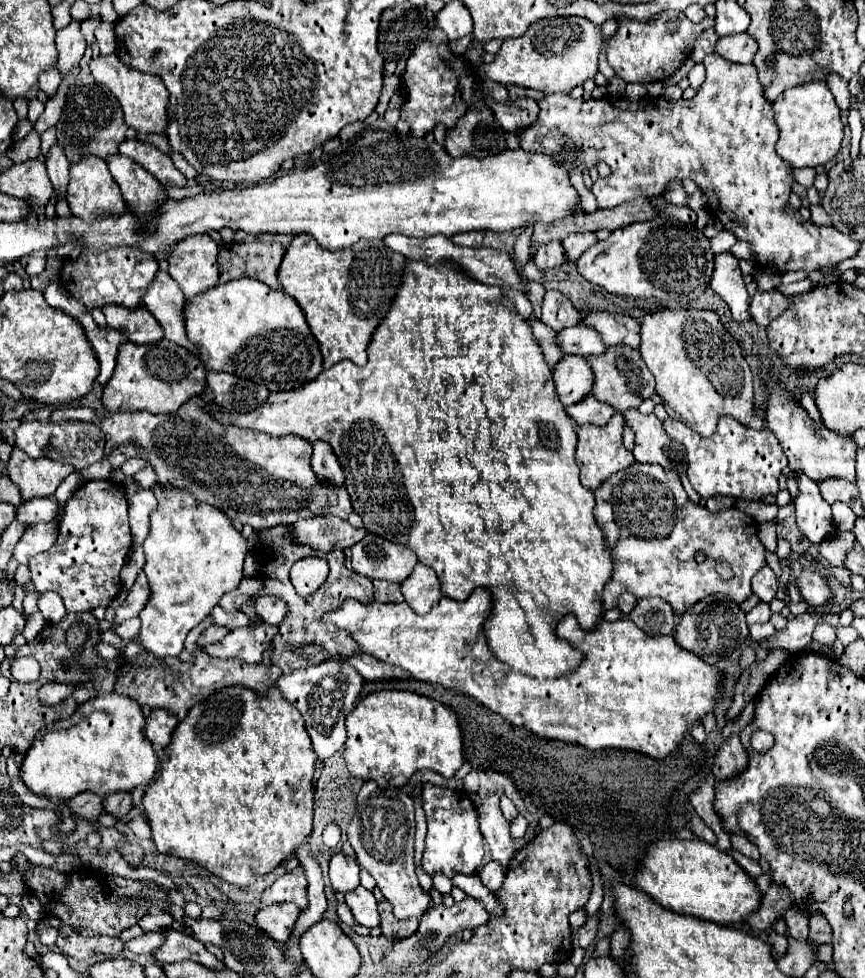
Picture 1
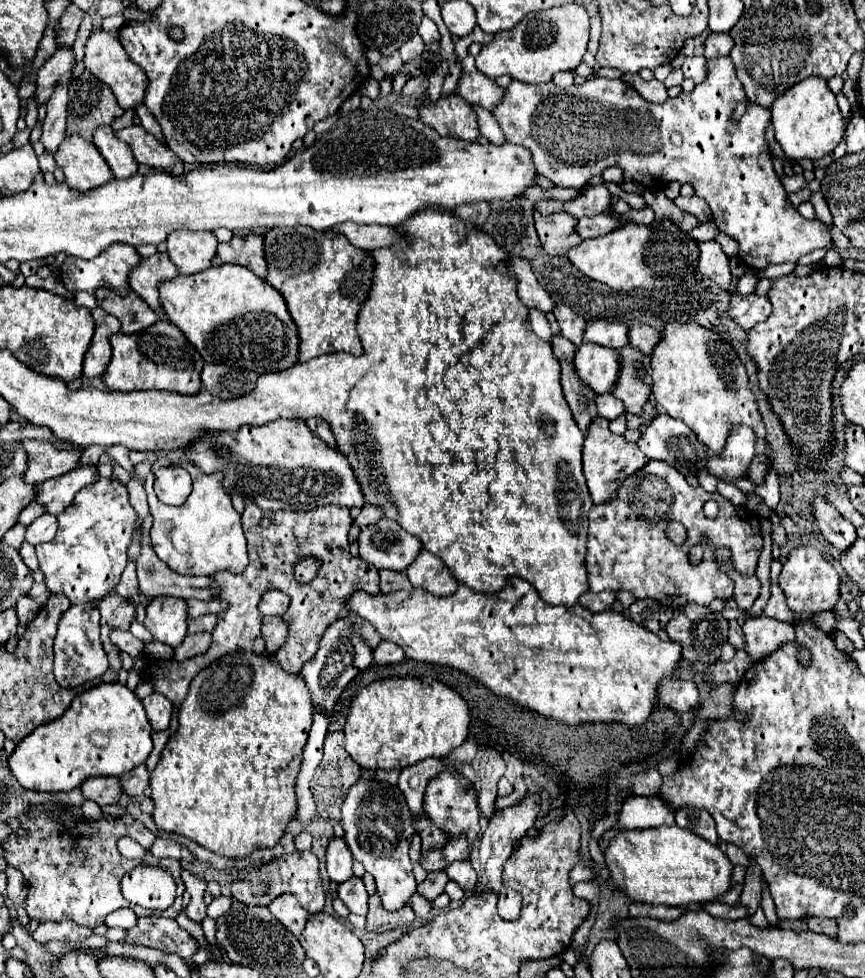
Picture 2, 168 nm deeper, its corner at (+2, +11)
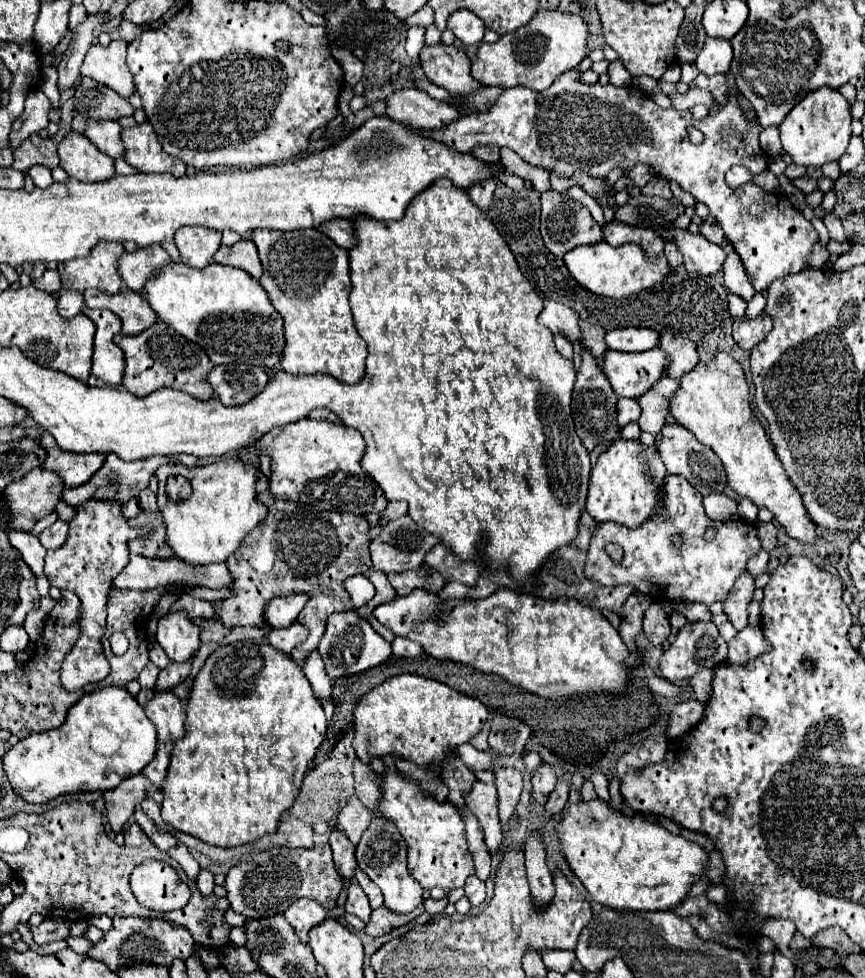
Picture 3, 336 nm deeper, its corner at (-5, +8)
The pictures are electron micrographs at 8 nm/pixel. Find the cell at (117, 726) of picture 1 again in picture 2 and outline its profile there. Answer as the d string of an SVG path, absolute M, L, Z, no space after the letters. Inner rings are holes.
M100 683L72 701L70 709L56 721L40 725L24 737L8 759L8 765L24 789L70 791L88 777L120 777L144 765L152 751L152 727L142 701L122 683Z

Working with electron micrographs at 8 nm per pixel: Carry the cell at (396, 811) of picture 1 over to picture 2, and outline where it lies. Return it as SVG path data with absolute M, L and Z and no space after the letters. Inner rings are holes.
M358 779L342 803L342 827L354 859L374 877L384 909L398 911L416 893L416 879L408 855L414 827L404 793L386 781Z

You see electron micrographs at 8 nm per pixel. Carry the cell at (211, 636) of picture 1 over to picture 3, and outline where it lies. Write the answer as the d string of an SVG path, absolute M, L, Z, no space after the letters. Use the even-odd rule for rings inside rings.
M203 620L201 622L201 640L203 642L221 642L227 636L227 628L219 620Z

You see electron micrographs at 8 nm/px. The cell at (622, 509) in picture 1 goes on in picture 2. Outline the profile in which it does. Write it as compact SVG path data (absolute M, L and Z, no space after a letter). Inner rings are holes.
M650 459L644 469L626 477L620 485L620 493L604 505L590 509L588 529L588 553L586 569L590 579L590 591L630 591L634 597L650 597L664 607L680 607L686 603L710 605L714 599L732 597L734 581L716 569L714 549L724 545L732 551L734 567L742 575L756 573L758 557L762 549L760 521L756 513L746 507L736 507L720 493L708 493L702 487L690 487L686 477L664 461ZM708 499L718 501L720 511L714 519L704 515L704 503ZM678 521L686 527L686 541L676 545L668 539L666 527ZM692 545L704 547L704 559L700 565L690 565L688 549Z

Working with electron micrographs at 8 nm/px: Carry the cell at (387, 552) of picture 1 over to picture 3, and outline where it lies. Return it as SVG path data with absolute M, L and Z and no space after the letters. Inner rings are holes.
M409 514L387 522L383 532L371 542L371 562L385 574L405 572L423 564L427 552L439 544L437 536L423 532Z

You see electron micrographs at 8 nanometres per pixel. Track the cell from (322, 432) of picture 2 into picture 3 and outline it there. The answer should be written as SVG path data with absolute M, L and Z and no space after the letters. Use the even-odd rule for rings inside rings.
M325 408L311 410L311 412L309 412L309 418L311 418L311 420L327 420L327 422L335 422L335 424L339 424L339 418L337 418L331 410L325 410Z

